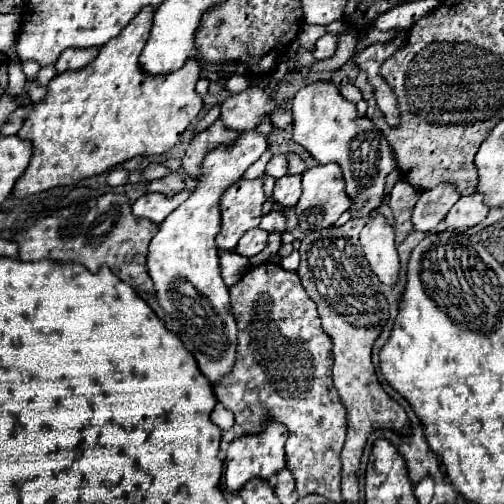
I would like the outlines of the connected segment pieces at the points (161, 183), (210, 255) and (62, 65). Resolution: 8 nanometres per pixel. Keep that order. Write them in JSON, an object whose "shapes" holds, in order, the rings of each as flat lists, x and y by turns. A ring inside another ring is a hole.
{"shapes":[[[172,171,164,179,154,179,146,185,146,191,158,191,158,193,164,193,164,195,176,195,182,189,184,189,184,179,178,171]],[[244,131,228,145,218,145,208,151,196,177,196,187,190,197,174,209,162,223,148,251,148,273,154,281,160,307,176,323,176,335,194,355,200,371,210,383,220,381,236,357,236,323,230,311,228,287,220,277,218,247,214,243,220,231,220,197,244,171,262,155,266,139,256,131],[222,323,222,327,220,327]],[[68,49,60,55,60,59,56,61,56,73,64,73,64,71,76,71,86,67,88,63,92,63,92,59,98,55,98,49]]]}

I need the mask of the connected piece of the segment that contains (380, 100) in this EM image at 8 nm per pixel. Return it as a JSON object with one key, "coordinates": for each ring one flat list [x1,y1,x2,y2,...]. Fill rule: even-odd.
{"coordinates":[[378,75,374,81,370,81,370,85,372,85,374,89,378,109,384,113,386,121,388,121,392,127,396,127,398,121,400,121,400,111,398,111,396,97,394,97,392,89,388,87,388,84,380,75]]}

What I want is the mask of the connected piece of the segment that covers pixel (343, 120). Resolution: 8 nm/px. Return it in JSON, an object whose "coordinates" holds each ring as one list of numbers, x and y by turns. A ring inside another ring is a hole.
{"coordinates":[[314,81,304,85,294,95,292,115,294,115,294,121,292,121,294,141,300,143,318,163,326,165,334,161,342,167,346,193,356,201,352,205,352,209,356,211,354,217,364,217,376,205,380,205,384,195,384,179,396,167,396,161,386,139,360,141,362,133,374,131,376,125,366,117,360,119,356,113,356,105,346,101,332,81]]}

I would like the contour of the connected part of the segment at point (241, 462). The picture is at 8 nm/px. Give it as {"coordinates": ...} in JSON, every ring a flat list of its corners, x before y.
{"coordinates":[[266,419,262,431,256,435,236,437,230,443,228,455,226,455,226,487,230,491,238,491,244,487,248,479,254,479,254,477,270,479,278,469,286,465,286,457,284,457,286,437,288,437,288,429,280,421,274,421,274,419]]}

